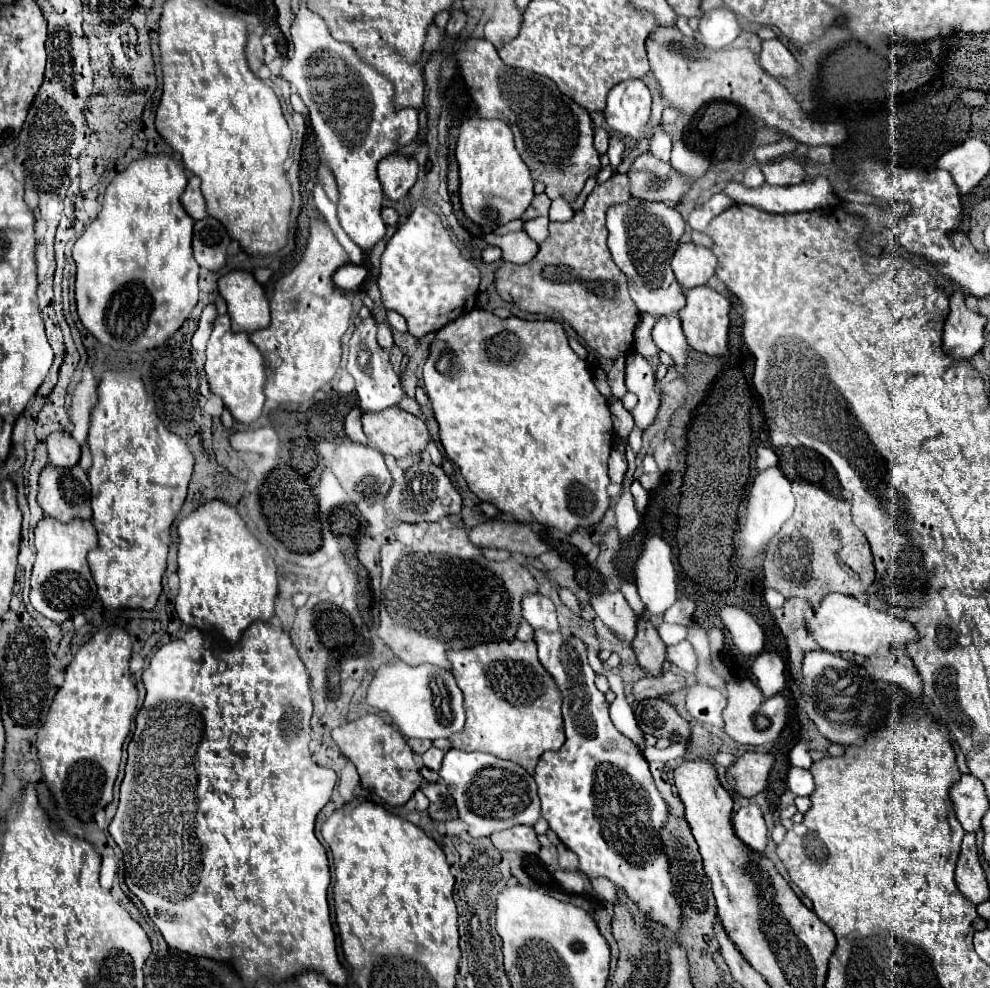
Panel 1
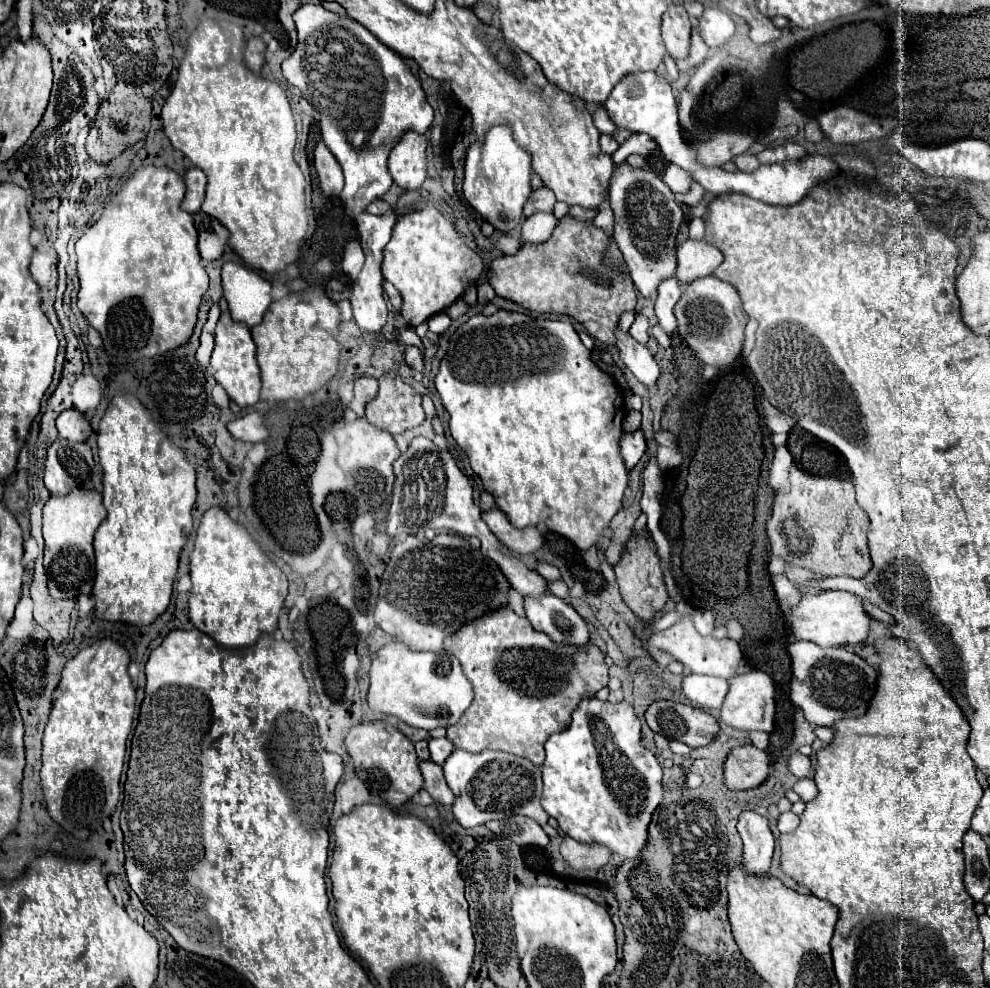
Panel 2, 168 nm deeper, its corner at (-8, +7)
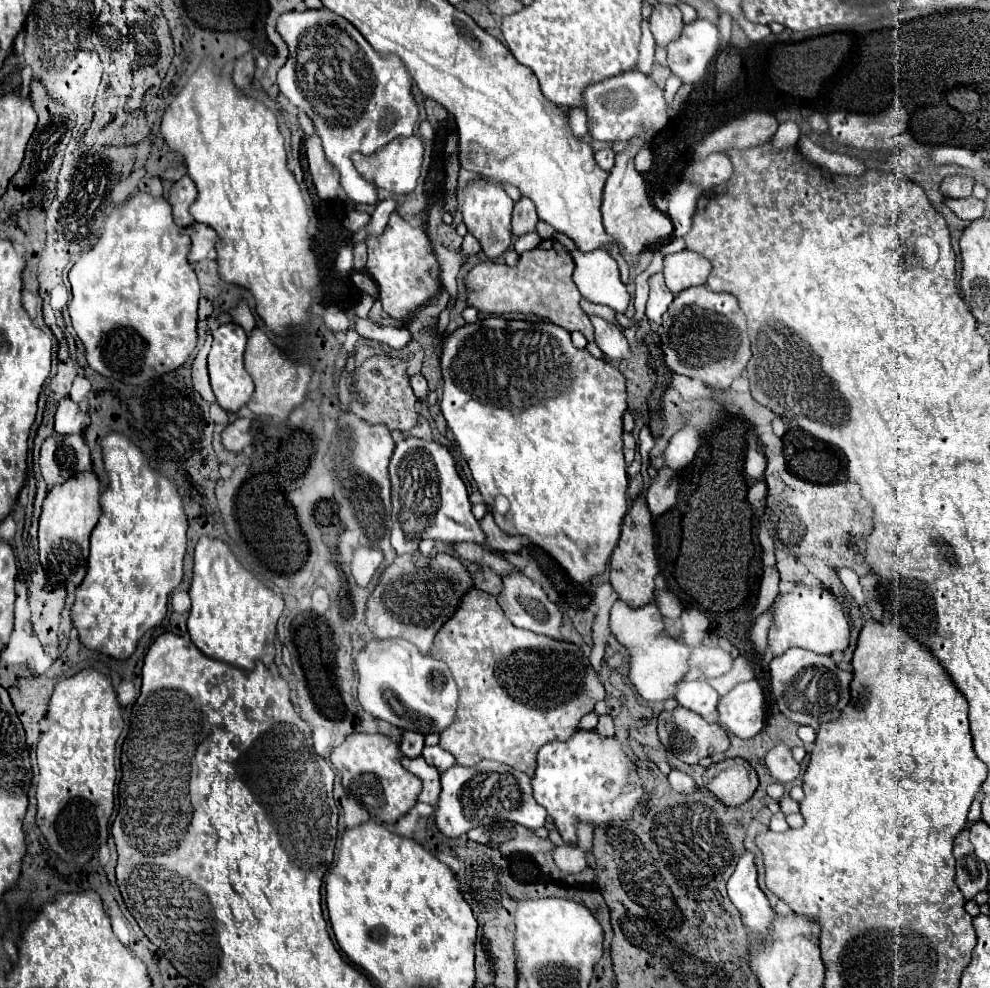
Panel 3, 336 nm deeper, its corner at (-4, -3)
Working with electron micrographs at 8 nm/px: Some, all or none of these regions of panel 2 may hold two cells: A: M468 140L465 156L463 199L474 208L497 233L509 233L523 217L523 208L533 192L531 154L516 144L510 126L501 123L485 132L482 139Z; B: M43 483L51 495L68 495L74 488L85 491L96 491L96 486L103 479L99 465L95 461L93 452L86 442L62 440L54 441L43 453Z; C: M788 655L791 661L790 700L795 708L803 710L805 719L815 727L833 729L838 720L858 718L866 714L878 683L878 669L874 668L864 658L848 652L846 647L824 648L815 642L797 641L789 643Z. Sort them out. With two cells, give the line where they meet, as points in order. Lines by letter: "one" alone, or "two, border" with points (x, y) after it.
A: one
B: one
C: one

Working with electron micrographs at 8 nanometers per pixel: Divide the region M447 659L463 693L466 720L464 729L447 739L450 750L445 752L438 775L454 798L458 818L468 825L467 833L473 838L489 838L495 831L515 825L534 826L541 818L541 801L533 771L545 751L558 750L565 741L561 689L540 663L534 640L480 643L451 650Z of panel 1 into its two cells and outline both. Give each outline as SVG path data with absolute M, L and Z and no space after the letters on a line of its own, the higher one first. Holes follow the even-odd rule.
M508 640L502 642L480 643L464 649L447 652L451 673L463 693L463 705L466 713L464 729L455 733L448 742L450 748L466 752L480 751L491 753L495 757L517 763L528 774L533 774L540 756L545 751L558 750L565 741L563 715L563 693L555 679L540 663L534 640Z
M450 748L445 752L438 775L454 798L458 818L468 825L467 833L473 838L489 838L495 831L515 825L534 826L541 818L541 801L533 774L517 763L491 753Z

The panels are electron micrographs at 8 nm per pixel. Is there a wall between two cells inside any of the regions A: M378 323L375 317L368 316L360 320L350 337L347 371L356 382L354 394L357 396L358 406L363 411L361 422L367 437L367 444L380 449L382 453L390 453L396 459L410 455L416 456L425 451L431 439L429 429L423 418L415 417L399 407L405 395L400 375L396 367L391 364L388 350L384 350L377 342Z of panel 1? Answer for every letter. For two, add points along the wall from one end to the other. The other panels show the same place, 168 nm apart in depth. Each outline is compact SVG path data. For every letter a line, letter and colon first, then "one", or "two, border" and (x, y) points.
A: two, border (398, 405), (395, 404), (381, 410), (367, 410), (363, 412)

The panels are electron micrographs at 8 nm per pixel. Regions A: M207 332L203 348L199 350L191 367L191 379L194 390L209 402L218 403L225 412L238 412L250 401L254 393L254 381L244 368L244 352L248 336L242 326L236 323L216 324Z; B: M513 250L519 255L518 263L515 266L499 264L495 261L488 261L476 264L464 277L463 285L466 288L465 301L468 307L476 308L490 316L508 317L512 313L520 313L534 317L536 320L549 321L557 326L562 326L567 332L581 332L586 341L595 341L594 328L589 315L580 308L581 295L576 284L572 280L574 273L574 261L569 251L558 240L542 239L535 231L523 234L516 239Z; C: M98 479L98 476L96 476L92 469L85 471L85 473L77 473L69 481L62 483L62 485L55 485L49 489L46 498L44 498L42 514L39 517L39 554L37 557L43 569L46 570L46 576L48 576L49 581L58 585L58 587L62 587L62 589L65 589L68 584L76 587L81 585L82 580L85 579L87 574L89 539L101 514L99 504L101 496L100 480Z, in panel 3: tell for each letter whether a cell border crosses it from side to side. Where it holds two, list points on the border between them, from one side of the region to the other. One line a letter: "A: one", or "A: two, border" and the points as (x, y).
A: two, border (209, 331), (211, 341), (206, 356), (206, 368), (211, 392), (217, 402)
B: two, border (543, 239), (534, 247), (519, 255)
C: one

